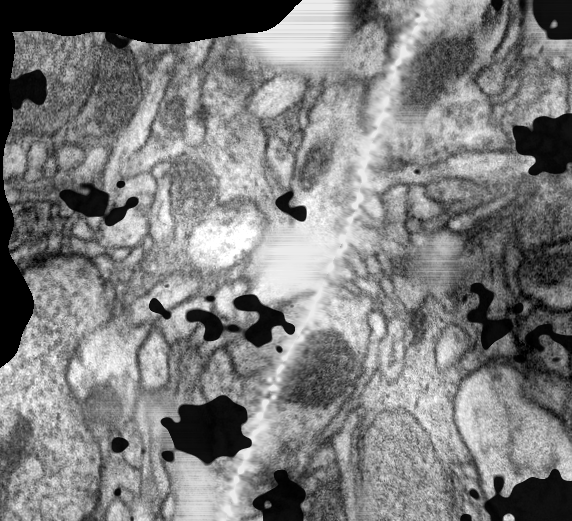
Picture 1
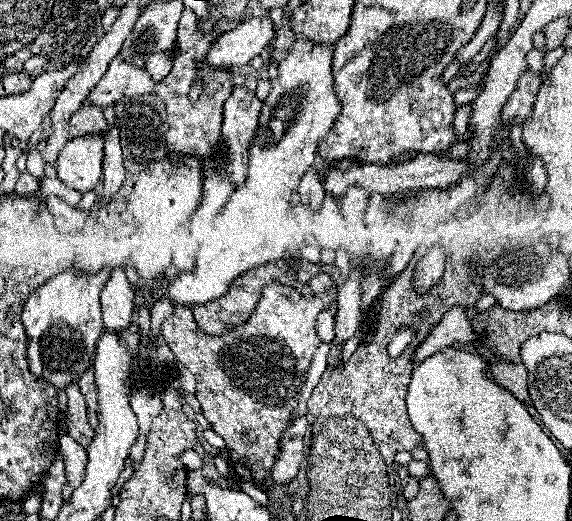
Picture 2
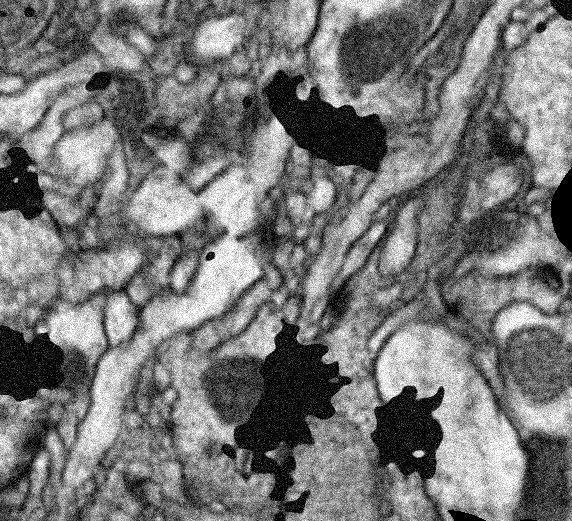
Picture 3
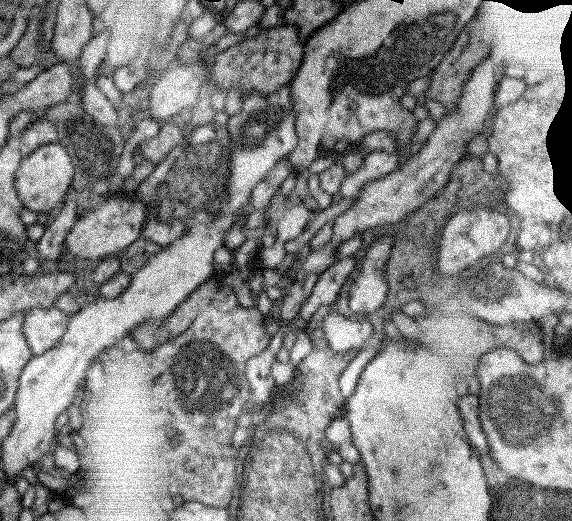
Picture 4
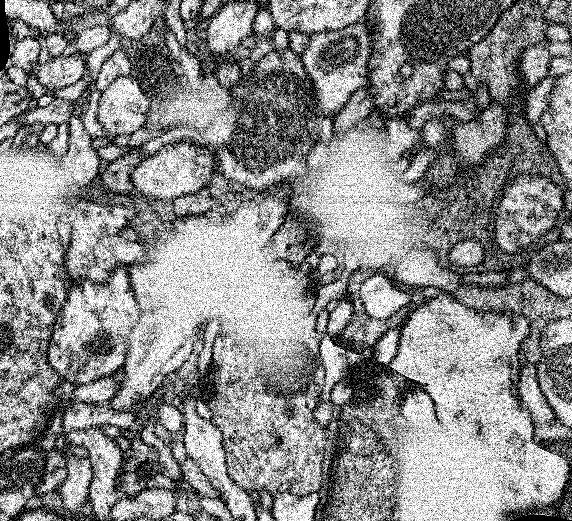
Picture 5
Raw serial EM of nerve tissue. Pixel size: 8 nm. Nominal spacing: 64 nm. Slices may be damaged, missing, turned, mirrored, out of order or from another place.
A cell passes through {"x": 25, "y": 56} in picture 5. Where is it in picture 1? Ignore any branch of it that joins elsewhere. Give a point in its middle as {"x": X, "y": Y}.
{"x": 10, "y": 165}

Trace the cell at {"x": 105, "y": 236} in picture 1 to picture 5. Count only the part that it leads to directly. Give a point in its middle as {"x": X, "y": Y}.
{"x": 124, "y": 108}

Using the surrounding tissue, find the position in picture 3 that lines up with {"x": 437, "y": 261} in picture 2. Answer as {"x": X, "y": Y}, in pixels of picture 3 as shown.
{"x": 410, "y": 234}

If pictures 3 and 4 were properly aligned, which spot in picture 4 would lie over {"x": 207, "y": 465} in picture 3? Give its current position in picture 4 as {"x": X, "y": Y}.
{"x": 169, "y": 455}

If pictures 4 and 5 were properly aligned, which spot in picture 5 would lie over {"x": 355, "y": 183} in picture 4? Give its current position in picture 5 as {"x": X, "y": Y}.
{"x": 413, "y": 157}

